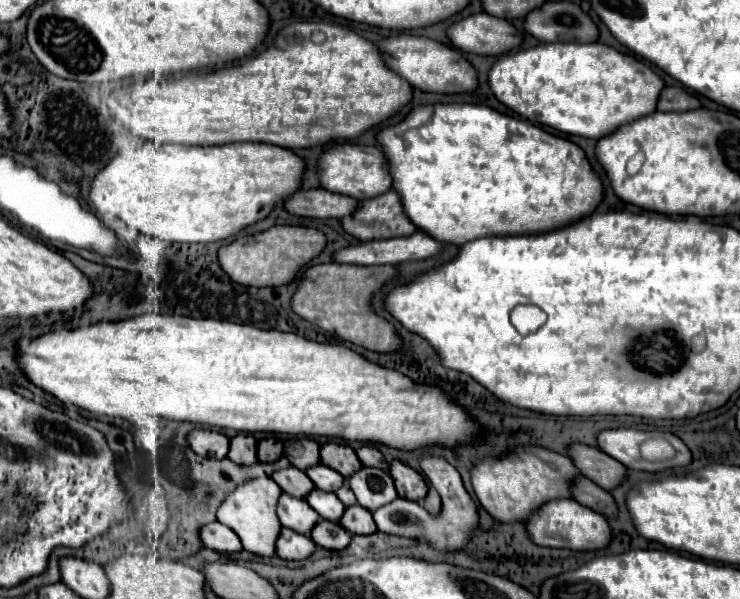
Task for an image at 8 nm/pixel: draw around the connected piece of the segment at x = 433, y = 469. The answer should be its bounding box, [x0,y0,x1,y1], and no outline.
[372,456,478,552]

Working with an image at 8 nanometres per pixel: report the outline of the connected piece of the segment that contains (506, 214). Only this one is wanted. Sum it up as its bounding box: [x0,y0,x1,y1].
[378,106,604,246]

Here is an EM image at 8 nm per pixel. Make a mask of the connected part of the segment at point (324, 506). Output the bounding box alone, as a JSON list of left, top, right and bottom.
[306,490,344,522]

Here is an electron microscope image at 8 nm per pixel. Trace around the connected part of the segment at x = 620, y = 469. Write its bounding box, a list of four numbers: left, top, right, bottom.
[570,444,626,490]

